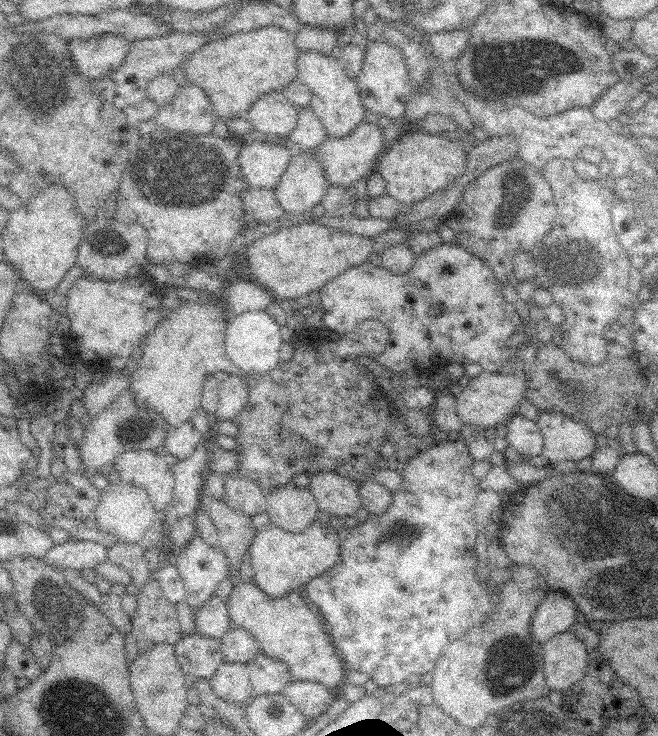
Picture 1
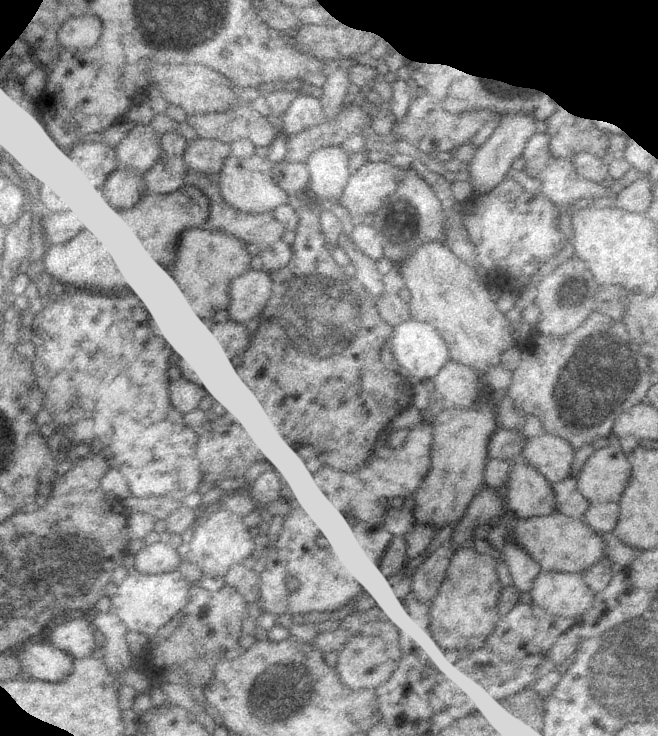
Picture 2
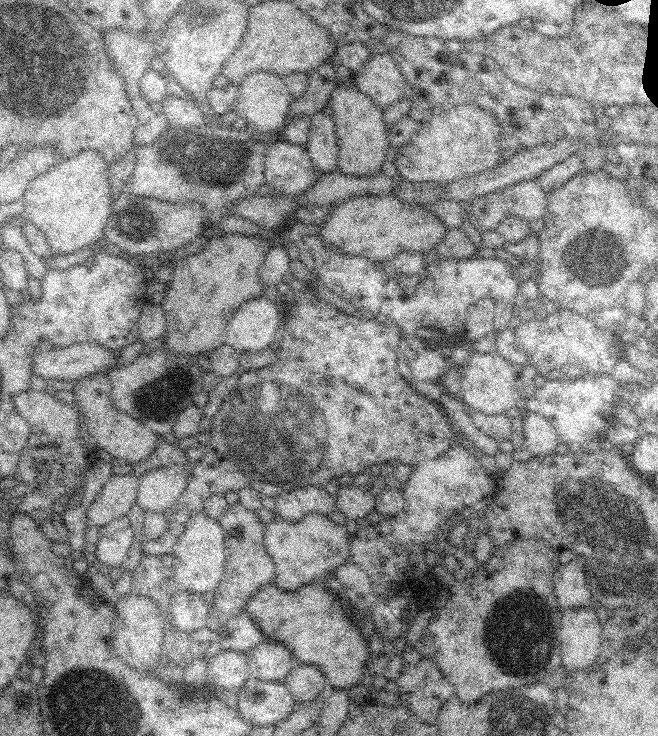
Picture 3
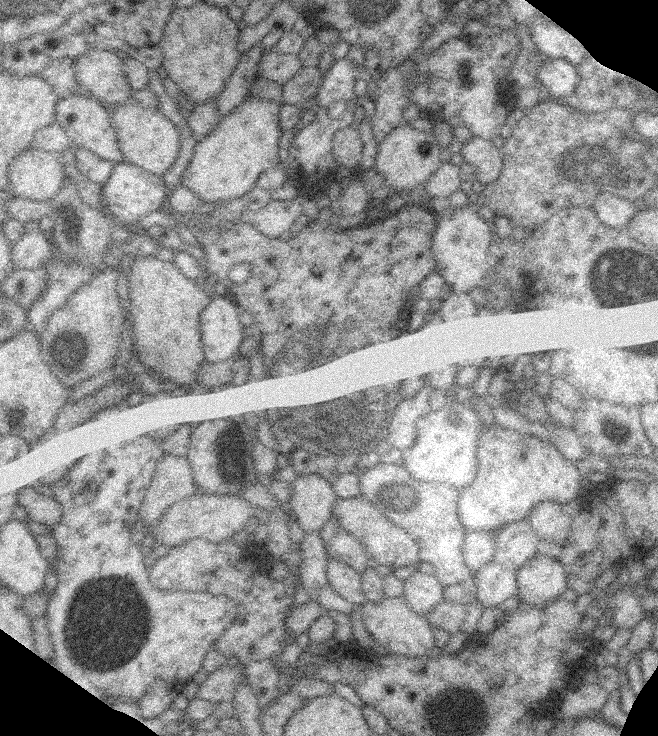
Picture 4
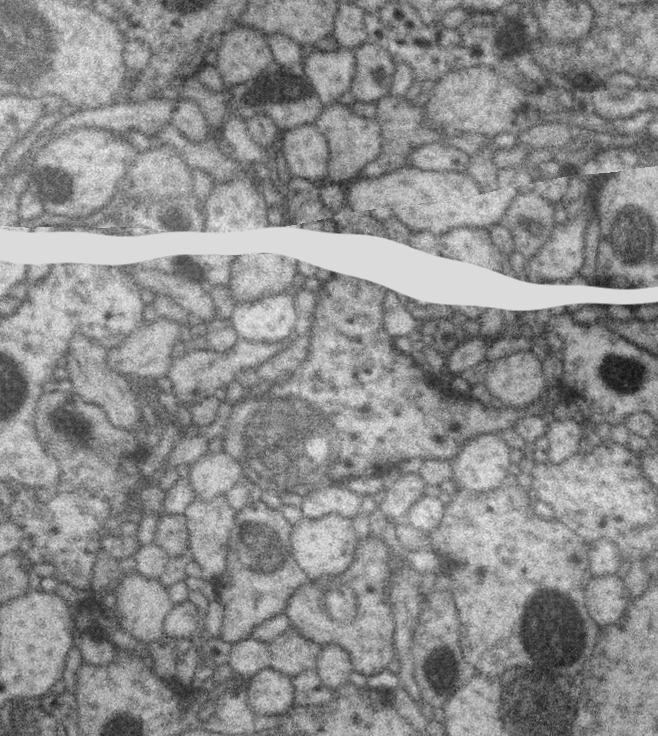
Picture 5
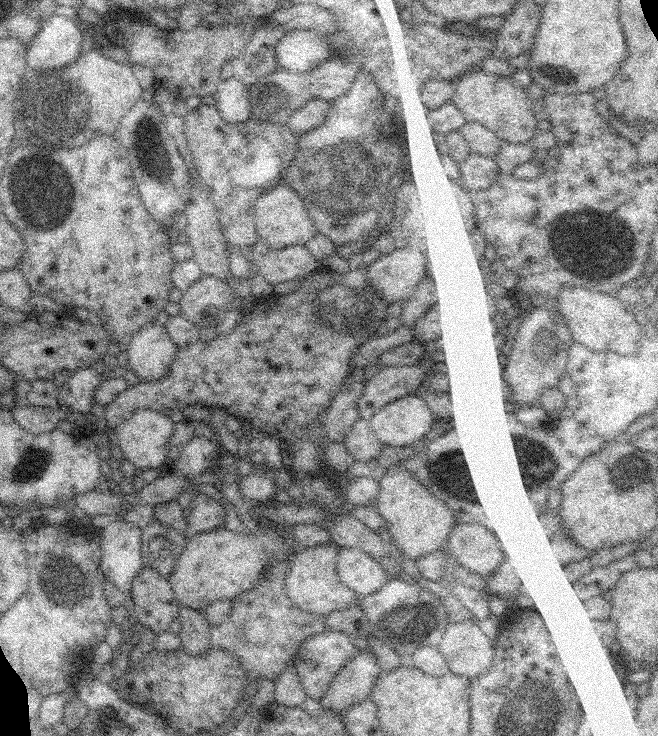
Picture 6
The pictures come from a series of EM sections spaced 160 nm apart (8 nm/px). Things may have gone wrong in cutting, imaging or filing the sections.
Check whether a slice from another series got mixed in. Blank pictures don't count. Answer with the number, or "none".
none

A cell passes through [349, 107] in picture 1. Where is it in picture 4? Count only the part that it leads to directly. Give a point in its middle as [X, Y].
[148, 139]

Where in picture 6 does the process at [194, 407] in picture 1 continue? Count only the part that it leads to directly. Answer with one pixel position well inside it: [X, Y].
[418, 523]

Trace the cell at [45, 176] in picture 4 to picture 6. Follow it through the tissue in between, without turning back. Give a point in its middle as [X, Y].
[465, 650]

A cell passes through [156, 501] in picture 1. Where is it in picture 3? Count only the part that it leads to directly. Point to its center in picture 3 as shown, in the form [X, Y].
[125, 438]

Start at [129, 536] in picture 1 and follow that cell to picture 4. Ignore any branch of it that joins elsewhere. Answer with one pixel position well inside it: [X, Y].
[313, 499]

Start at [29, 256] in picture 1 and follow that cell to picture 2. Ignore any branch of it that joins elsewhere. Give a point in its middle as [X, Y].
[621, 248]

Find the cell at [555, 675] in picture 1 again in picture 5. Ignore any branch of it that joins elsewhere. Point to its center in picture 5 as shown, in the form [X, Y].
[607, 596]

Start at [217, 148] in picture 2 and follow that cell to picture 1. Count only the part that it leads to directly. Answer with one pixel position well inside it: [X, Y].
[212, 620]

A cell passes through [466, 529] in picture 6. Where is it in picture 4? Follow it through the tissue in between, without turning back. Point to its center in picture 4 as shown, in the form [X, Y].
[33, 249]

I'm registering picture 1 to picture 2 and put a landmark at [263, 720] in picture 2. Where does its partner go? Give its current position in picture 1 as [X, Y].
[615, 259]

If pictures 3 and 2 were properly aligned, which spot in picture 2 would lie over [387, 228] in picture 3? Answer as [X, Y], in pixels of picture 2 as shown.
[435, 520]

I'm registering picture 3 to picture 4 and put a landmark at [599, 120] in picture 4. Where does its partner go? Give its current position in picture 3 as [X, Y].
[646, 501]

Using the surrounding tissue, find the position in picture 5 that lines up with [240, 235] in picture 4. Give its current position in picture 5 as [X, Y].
[358, 298]

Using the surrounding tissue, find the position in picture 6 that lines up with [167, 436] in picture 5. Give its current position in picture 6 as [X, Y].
[505, 264]

